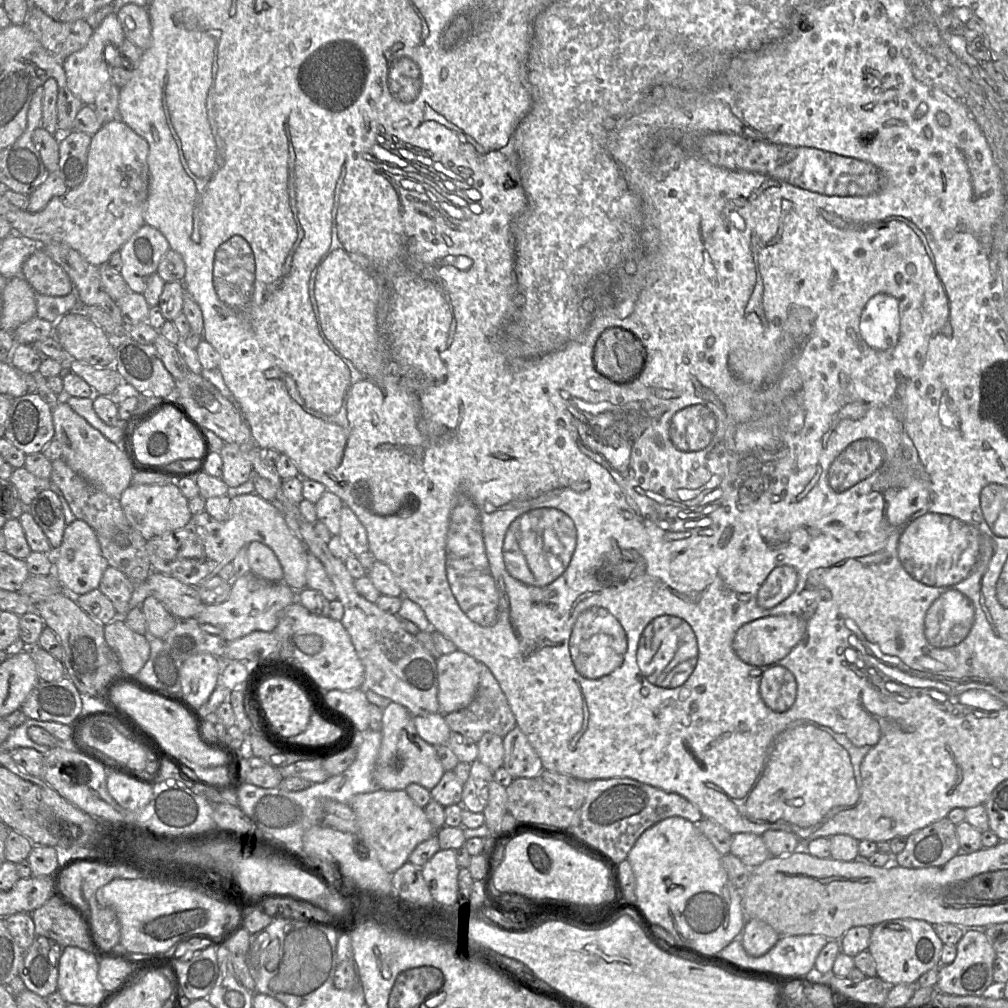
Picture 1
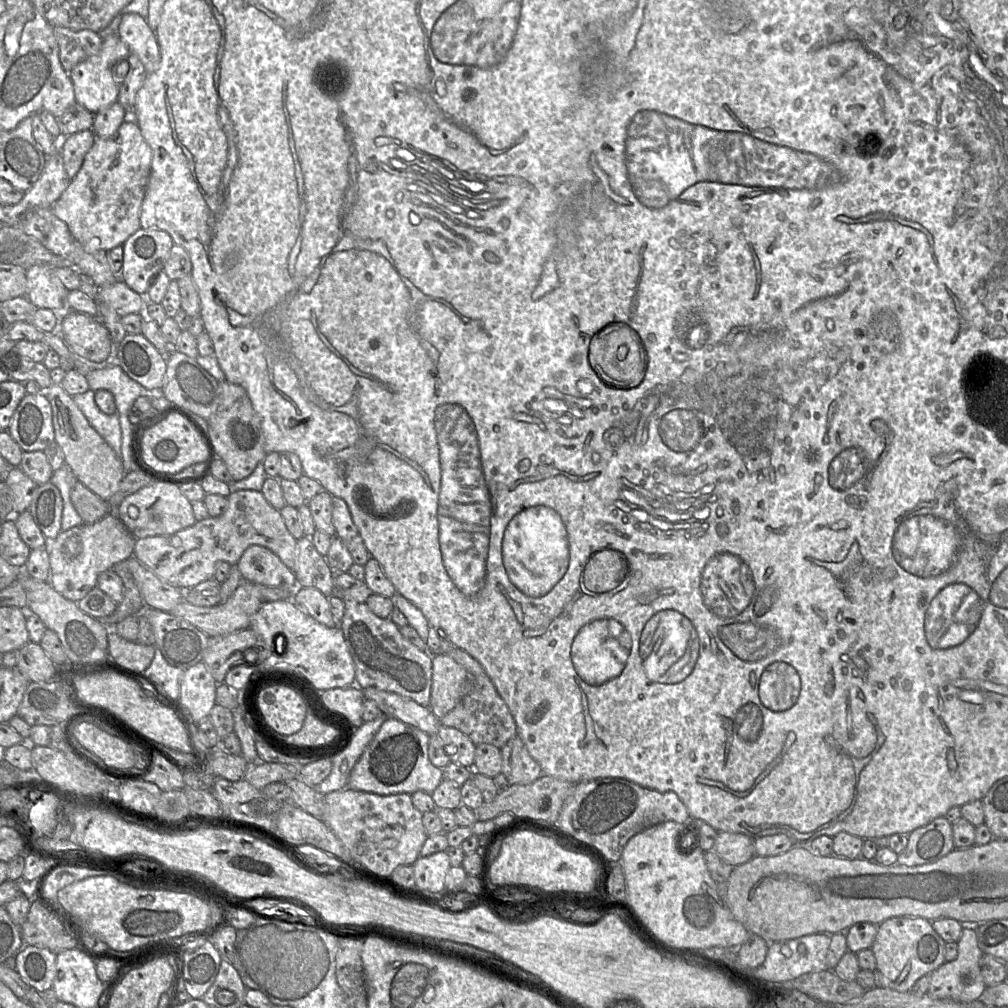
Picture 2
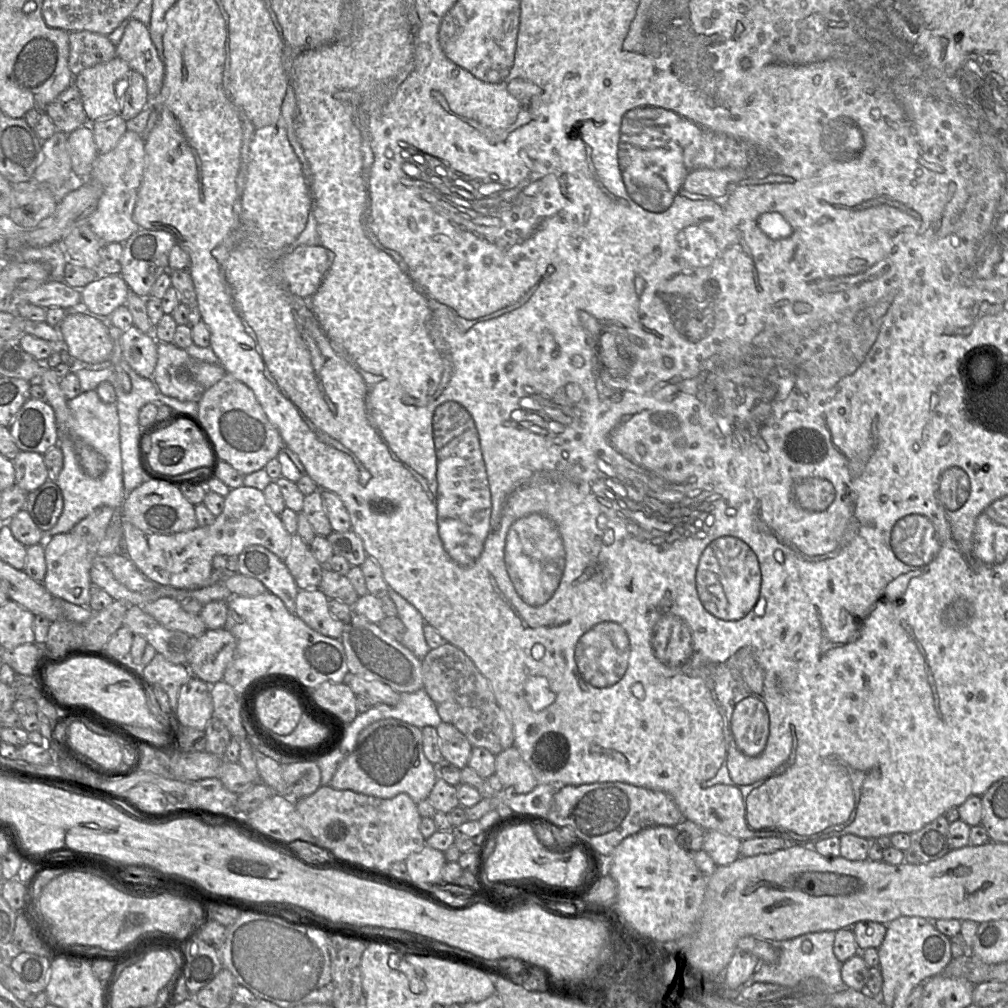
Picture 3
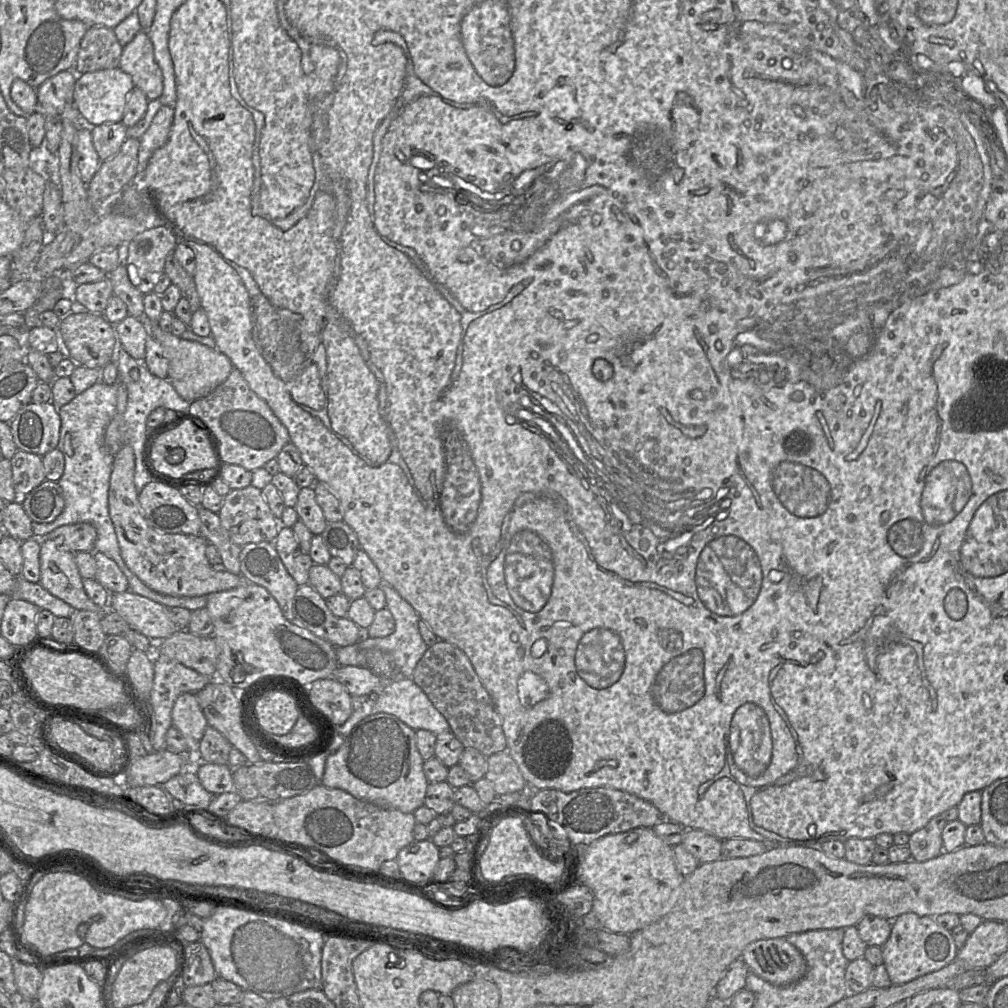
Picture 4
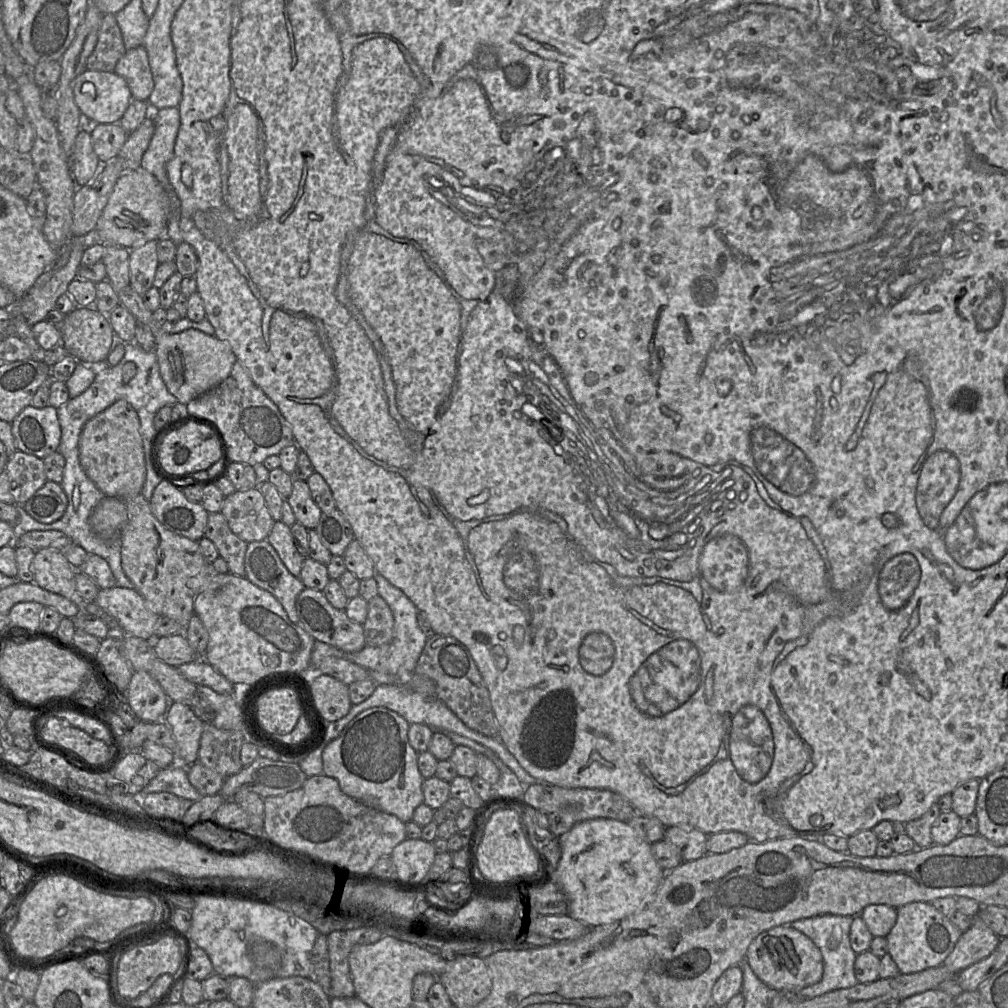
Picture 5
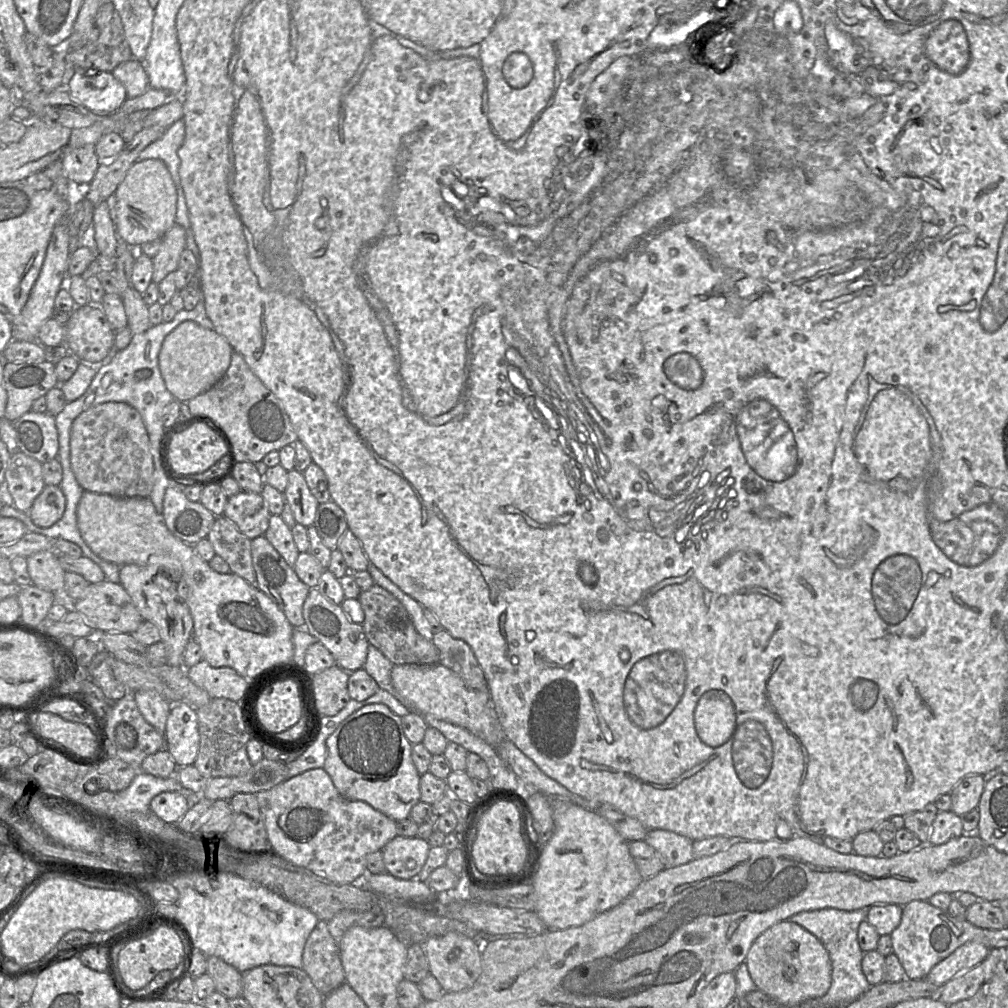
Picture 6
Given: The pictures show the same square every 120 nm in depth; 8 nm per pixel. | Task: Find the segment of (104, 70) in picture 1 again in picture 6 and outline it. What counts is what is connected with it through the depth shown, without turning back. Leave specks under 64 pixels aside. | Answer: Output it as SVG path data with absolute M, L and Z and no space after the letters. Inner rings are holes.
M69 67L65 88L72 99L93 113L116 112L127 99L125 87L111 72Z

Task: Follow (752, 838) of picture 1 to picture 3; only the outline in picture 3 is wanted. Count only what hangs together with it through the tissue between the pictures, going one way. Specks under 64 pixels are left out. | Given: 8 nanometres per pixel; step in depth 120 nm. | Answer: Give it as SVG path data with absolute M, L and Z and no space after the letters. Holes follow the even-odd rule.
M707 830L704 834L702 850L705 851L717 866L728 865L740 857L741 840L720 833Z

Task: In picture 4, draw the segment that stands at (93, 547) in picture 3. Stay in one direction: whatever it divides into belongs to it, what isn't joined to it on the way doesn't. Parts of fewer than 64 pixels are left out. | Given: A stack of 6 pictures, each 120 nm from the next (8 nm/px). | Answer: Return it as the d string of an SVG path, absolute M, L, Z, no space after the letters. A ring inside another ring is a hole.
M42 540L39 583L52 595L76 610L105 612L87 595L83 578L75 561L75 553L58 546L53 540Z

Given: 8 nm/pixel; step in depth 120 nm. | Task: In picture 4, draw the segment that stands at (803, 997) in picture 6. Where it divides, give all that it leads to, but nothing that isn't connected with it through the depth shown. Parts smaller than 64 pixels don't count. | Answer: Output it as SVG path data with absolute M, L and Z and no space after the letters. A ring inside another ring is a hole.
M785 938L751 942L744 948L741 958L749 971L775 986L796 983L807 970L801 952Z

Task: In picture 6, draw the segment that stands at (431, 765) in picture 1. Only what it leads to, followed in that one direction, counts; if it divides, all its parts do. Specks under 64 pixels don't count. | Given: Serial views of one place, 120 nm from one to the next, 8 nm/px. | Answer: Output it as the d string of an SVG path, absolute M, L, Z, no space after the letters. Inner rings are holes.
M369 704L349 715L327 738L327 757L323 768L342 796L367 802L395 821L404 820L410 817L412 808L421 800L421 775L412 759L412 745L405 736L399 715L385 704Z

